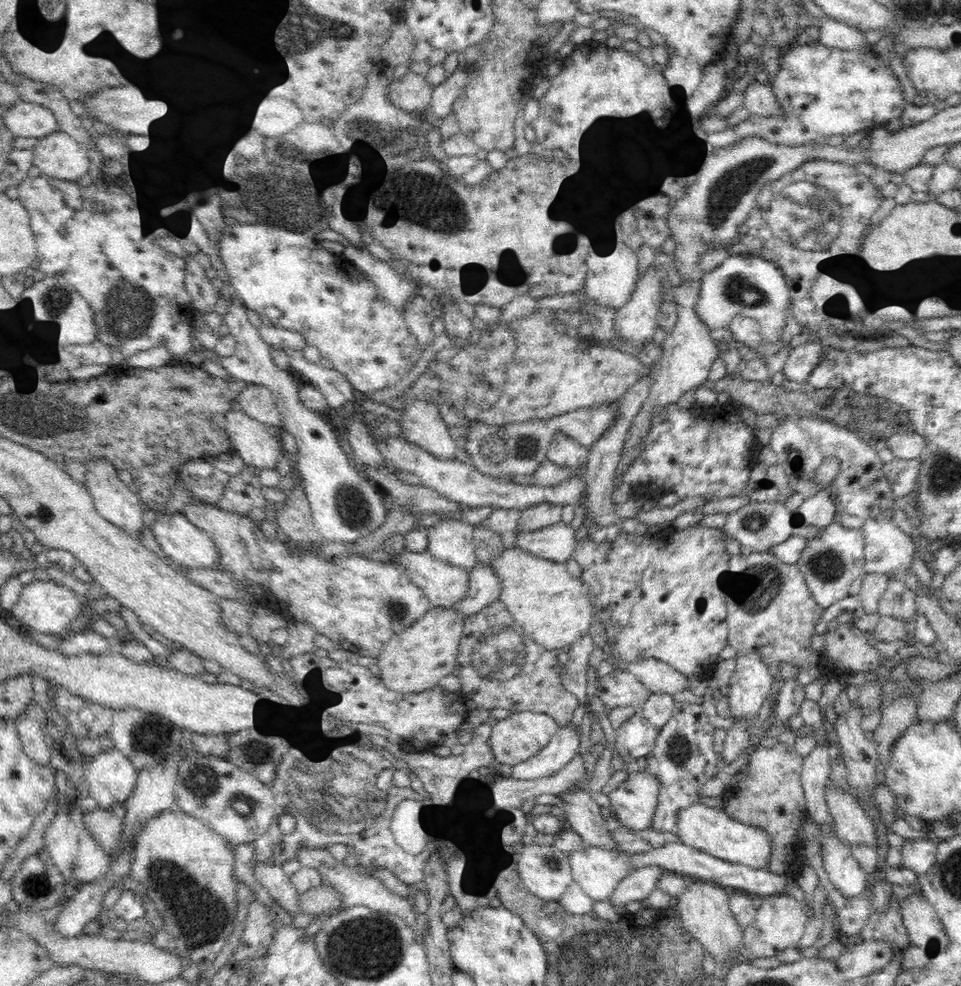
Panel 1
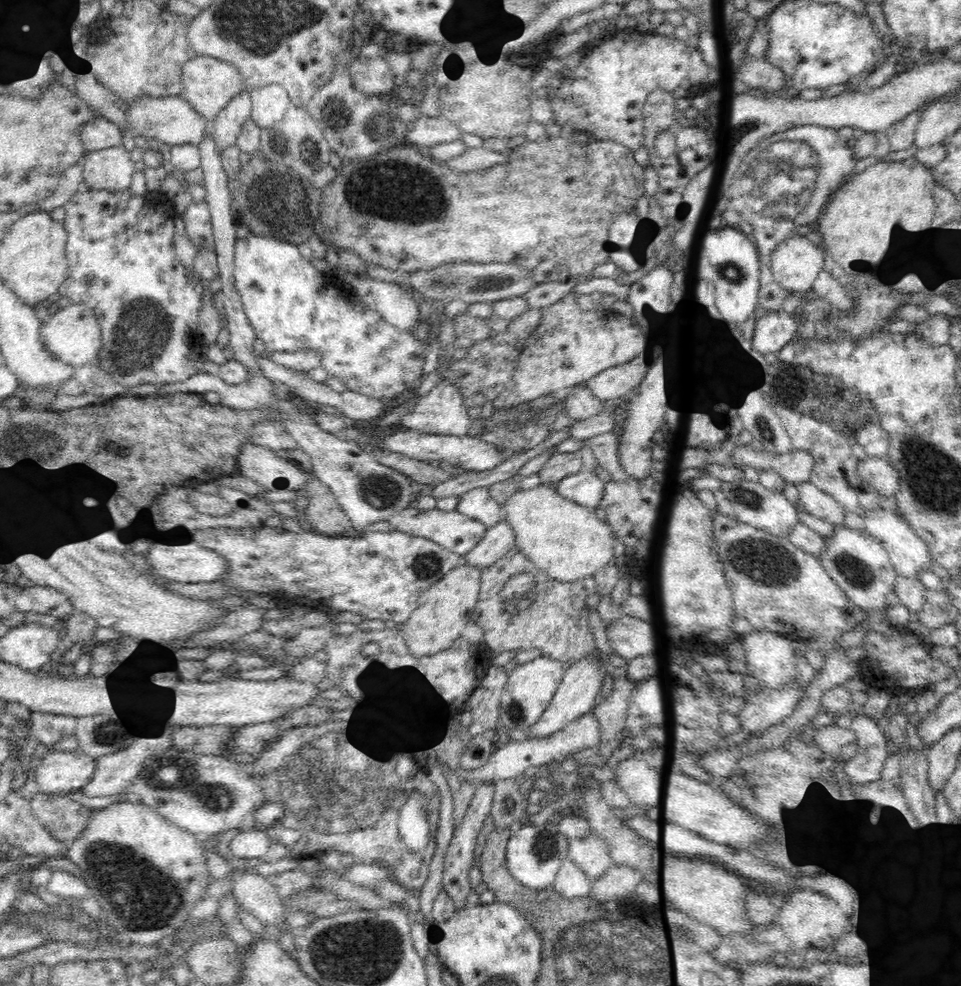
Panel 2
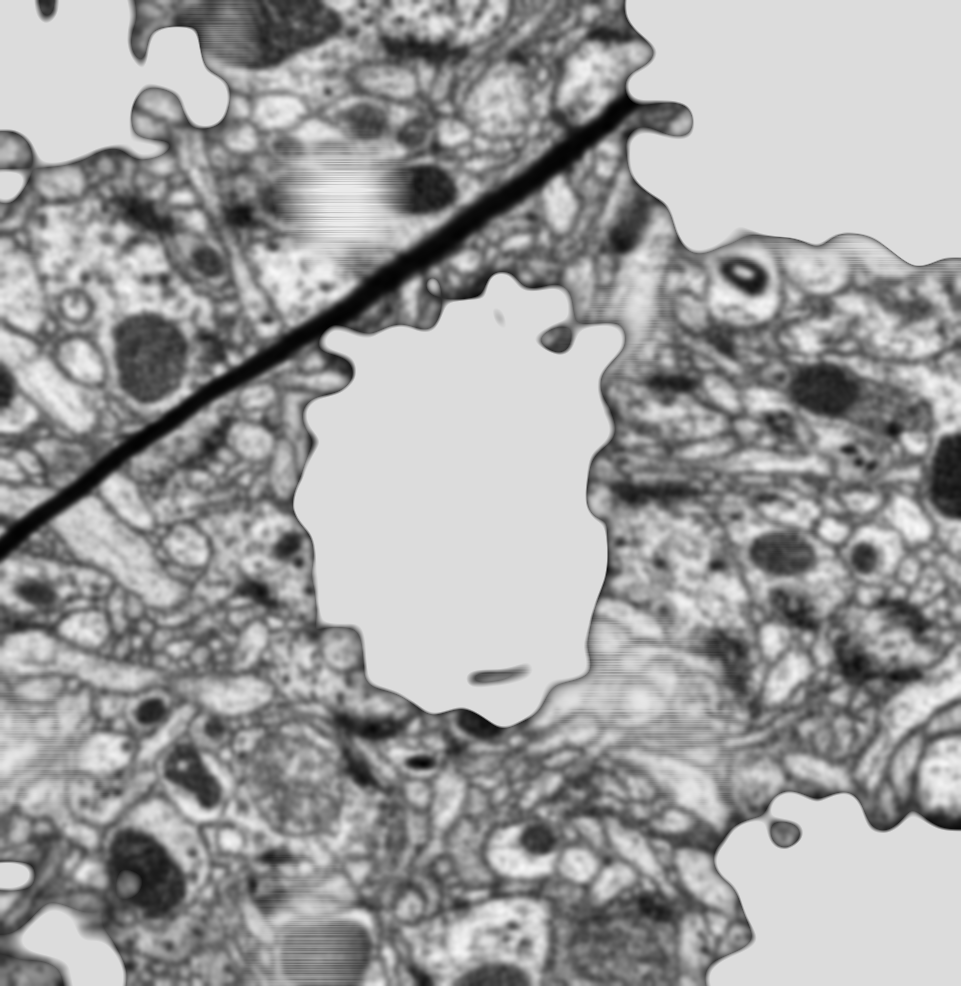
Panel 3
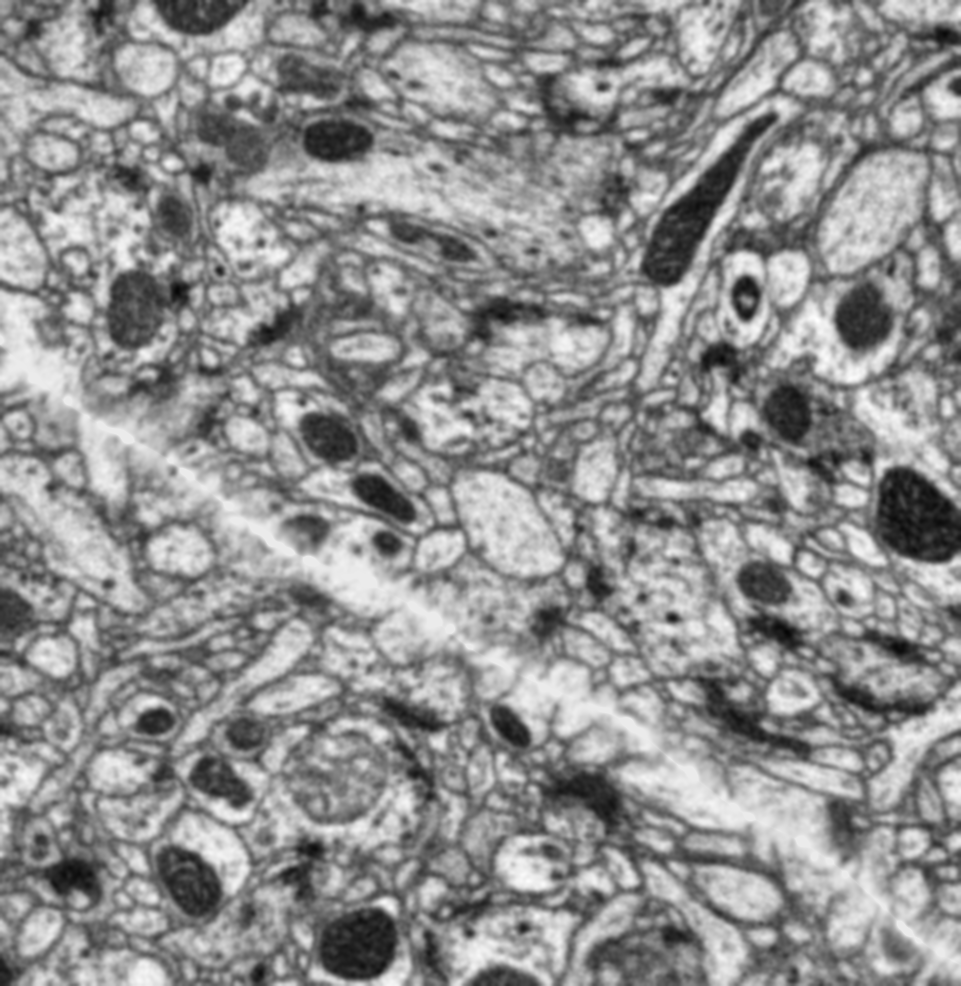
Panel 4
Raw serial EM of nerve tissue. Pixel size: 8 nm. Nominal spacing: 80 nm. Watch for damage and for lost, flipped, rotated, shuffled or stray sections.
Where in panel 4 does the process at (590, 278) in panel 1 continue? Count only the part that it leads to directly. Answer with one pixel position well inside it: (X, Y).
(596, 227)

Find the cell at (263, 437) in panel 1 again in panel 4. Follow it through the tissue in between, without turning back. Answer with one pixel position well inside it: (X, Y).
(246, 435)

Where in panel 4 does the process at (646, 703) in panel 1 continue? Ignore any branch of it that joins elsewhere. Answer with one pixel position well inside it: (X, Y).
(648, 703)

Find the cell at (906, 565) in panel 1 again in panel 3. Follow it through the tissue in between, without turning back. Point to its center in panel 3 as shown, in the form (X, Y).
(905, 513)

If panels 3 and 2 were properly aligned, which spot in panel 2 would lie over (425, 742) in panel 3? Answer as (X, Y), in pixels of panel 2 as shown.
(478, 728)

